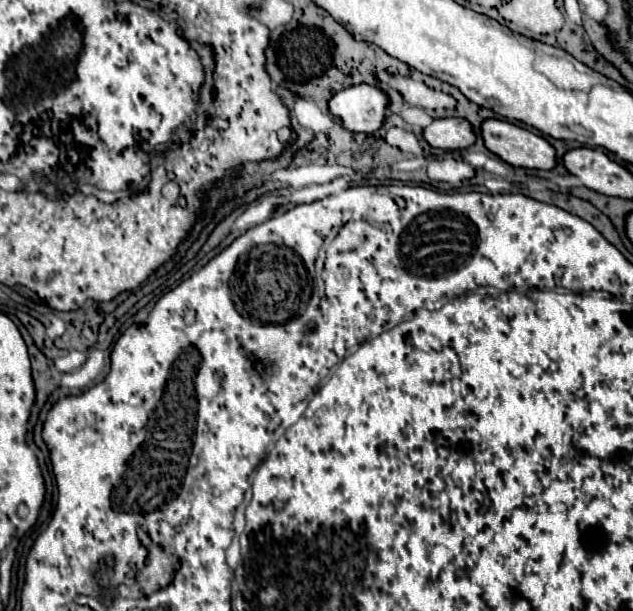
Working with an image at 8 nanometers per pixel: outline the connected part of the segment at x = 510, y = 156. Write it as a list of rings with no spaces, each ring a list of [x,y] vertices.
[[[485,119],[481,125],[485,147],[513,167],[553,169],[555,149],[541,135],[501,119]]]

